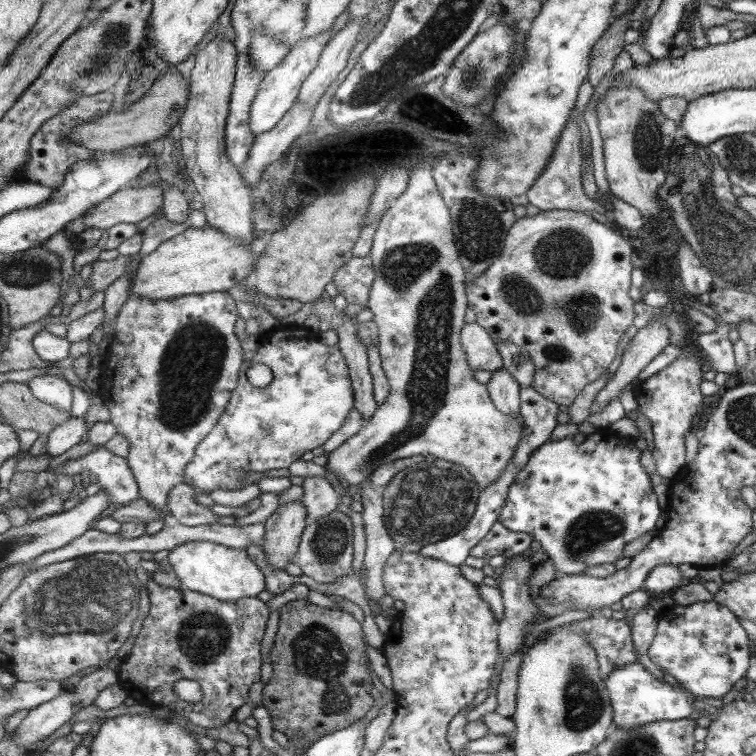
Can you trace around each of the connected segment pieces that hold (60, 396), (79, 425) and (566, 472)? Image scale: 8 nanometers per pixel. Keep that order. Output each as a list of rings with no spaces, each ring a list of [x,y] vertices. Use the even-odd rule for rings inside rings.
[[[42,375],[27,381],[32,394],[48,405],[60,409],[60,411],[71,411],[74,386],[66,379],[57,375]]]
[[[72,416],[60,426],[56,426],[48,435],[47,454],[51,458],[60,456],[66,450],[70,450],[72,446],[80,444],[82,436],[86,434],[86,428],[88,428],[88,424],[85,417]]]
[[[605,428],[602,433],[594,432],[585,440],[577,445],[571,438],[562,438],[559,440],[546,441],[541,447],[538,447],[534,454],[530,457],[528,465],[518,473],[514,483],[508,489],[508,498],[502,512],[498,517],[498,522],[509,531],[524,532],[530,534],[533,540],[536,540],[542,545],[542,550],[548,555],[548,558],[554,563],[554,569],[560,575],[578,575],[583,574],[587,569],[598,567],[599,565],[612,564],[614,565],[618,559],[624,557],[624,551],[627,543],[646,535],[646,532],[651,532],[662,514],[660,504],[656,500],[656,494],[652,490],[652,482],[650,476],[646,474],[646,470],[640,464],[640,450],[636,447],[635,440],[631,437],[622,437],[610,428]]]

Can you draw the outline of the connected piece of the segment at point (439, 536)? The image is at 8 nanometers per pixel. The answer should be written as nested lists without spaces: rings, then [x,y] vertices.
[[[448,460],[422,461],[402,468],[401,488],[398,480],[392,477],[383,492],[384,523],[396,546],[438,543],[458,535],[469,524],[477,510],[481,496],[481,486],[468,469]]]

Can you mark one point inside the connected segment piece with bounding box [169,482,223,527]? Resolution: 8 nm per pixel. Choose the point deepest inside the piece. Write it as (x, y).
(185, 510)

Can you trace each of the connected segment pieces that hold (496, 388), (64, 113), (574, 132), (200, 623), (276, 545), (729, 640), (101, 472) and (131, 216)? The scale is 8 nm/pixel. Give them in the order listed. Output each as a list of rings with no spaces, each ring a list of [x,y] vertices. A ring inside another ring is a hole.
[[[504,367],[494,371],[492,379],[486,385],[493,403],[506,416],[514,416],[520,412],[520,385]]]
[[[110,90],[94,96],[79,96],[78,99],[74,99],[74,103],[63,108],[53,119],[42,124],[41,129],[30,139],[28,162],[21,169],[19,179],[28,183],[45,185],[50,189],[58,189],[64,183],[68,170],[78,160],[92,160],[101,157],[102,153],[74,143],[69,137],[69,132],[74,131],[81,123],[92,123],[109,114],[113,107],[112,92]]]
[[[575,112],[572,119],[569,120],[568,125],[561,133],[560,140],[557,144],[557,150],[554,150],[553,158],[550,160],[550,164],[546,167],[546,170],[542,171],[541,178],[538,178],[536,184],[534,184],[533,189],[526,193],[528,200],[531,205],[541,211],[546,210],[570,210],[574,212],[587,213],[596,210],[598,204],[595,200],[591,200],[584,193],[584,188],[582,186],[582,153],[581,153],[581,129],[578,120],[576,120],[577,113]]]
[[[148,572],[145,584],[150,596],[150,611],[142,622],[140,633],[135,637],[130,655],[122,660],[117,672],[119,684],[138,704],[164,707],[186,716],[192,724],[202,728],[220,728],[234,720],[238,708],[250,698],[250,686],[260,680],[260,642],[268,624],[268,606],[256,598],[245,598],[236,602],[220,601],[212,596],[190,591],[188,588],[166,588],[159,586]],[[178,680],[195,680],[202,688],[202,699],[198,703],[180,700],[174,691]]]
[[[294,500],[279,506],[264,522],[266,532],[261,546],[267,564],[272,569],[284,569],[294,560],[308,520],[304,502]]]
[[[714,601],[696,602],[690,606],[674,604],[660,612],[648,657],[694,696],[718,703],[730,692],[734,682],[746,676],[750,638],[736,615]]]
[[[96,447],[85,456],[70,459],[56,466],[54,472],[74,476],[88,470],[92,478],[110,498],[111,510],[113,506],[124,506],[139,497],[139,486],[134,478],[127,459],[112,454],[106,447]]]
[[[150,184],[144,188],[128,187],[117,191],[84,214],[84,229],[106,228],[120,224],[137,224],[163,205],[161,187]]]

